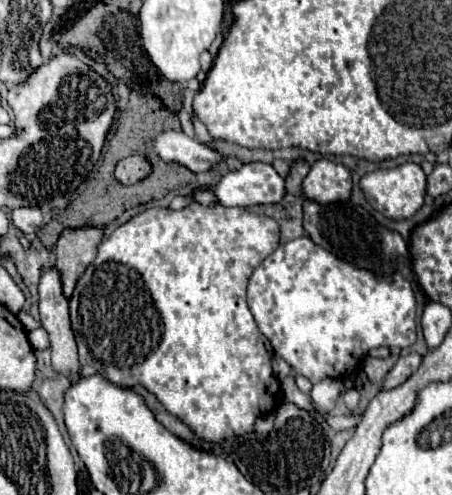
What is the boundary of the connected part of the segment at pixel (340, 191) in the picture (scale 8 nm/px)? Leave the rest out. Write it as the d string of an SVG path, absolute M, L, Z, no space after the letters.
M320 159L310 167L310 173L302 181L302 191L320 205L348 201L352 195L350 171L340 163Z

